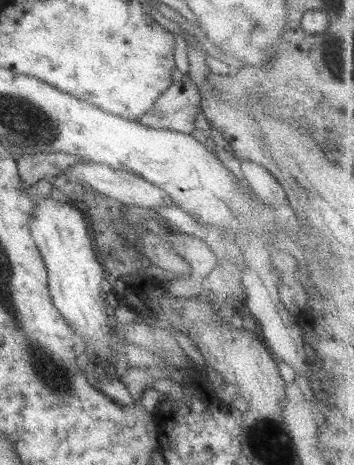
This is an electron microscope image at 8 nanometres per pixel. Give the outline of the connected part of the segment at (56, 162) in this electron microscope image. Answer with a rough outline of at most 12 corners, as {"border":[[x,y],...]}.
{"border":[[62,151],[25,152],[16,160],[24,189],[61,176],[84,159]]}

